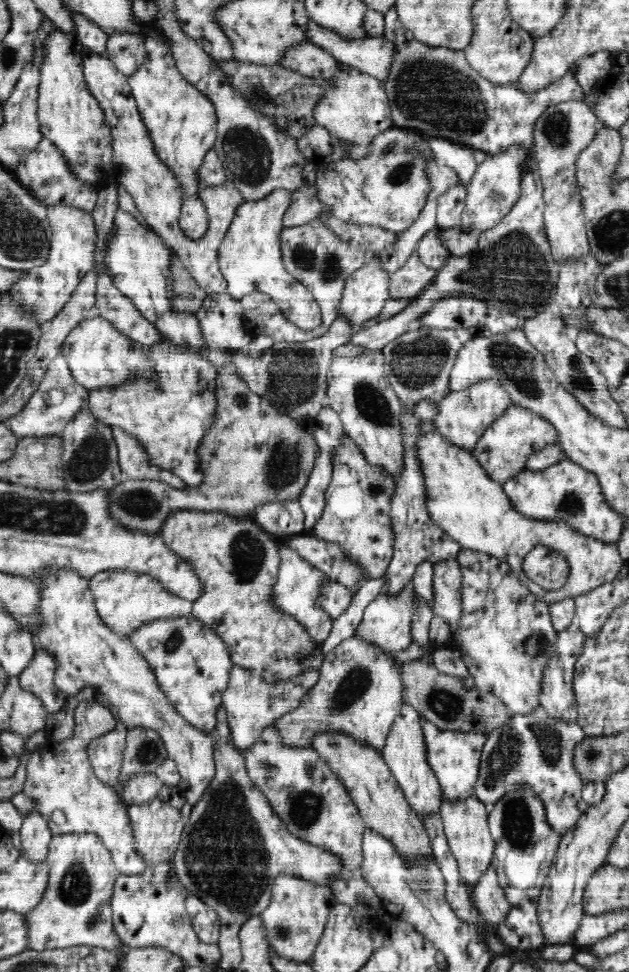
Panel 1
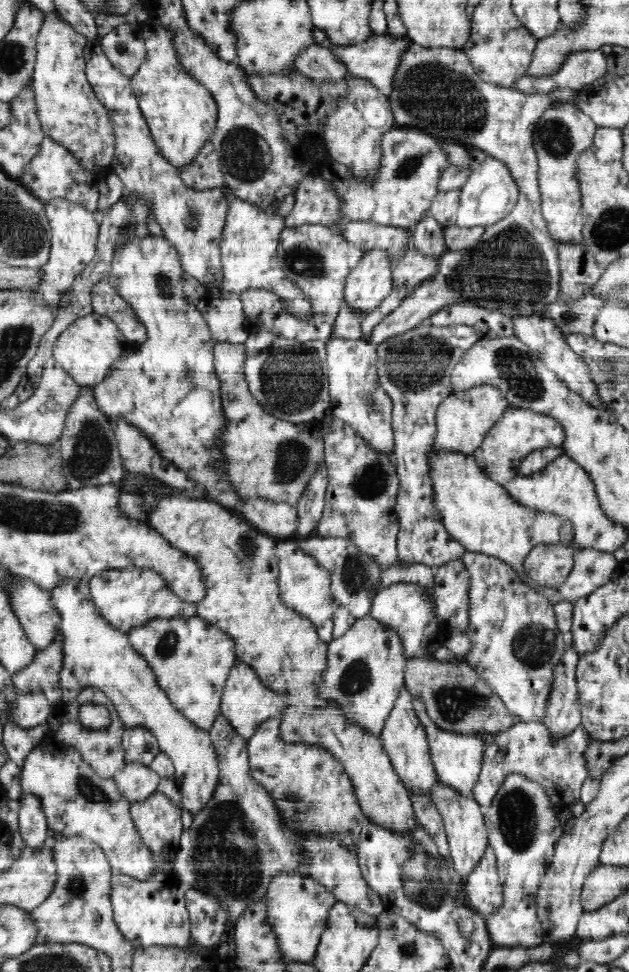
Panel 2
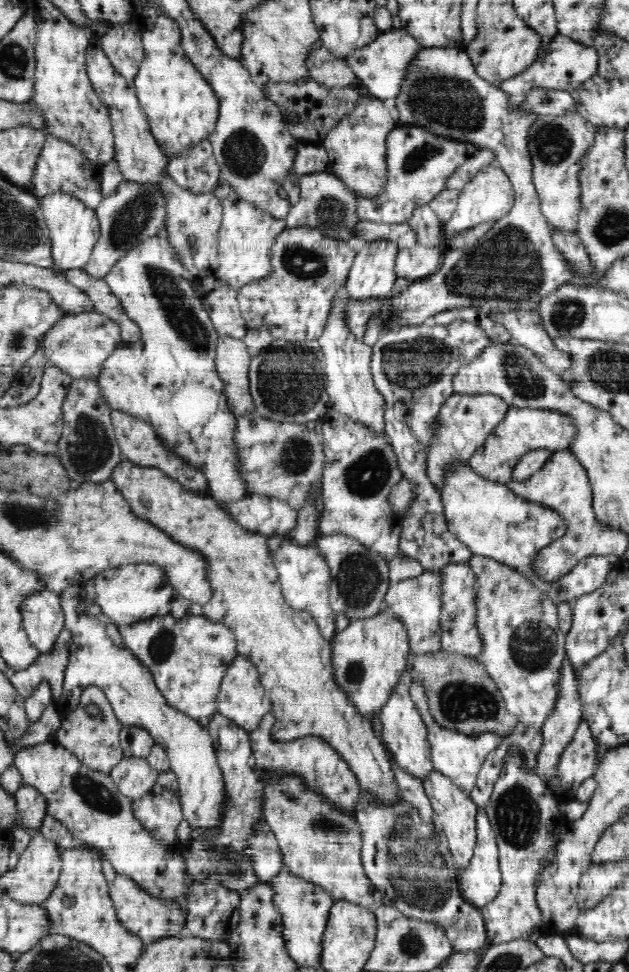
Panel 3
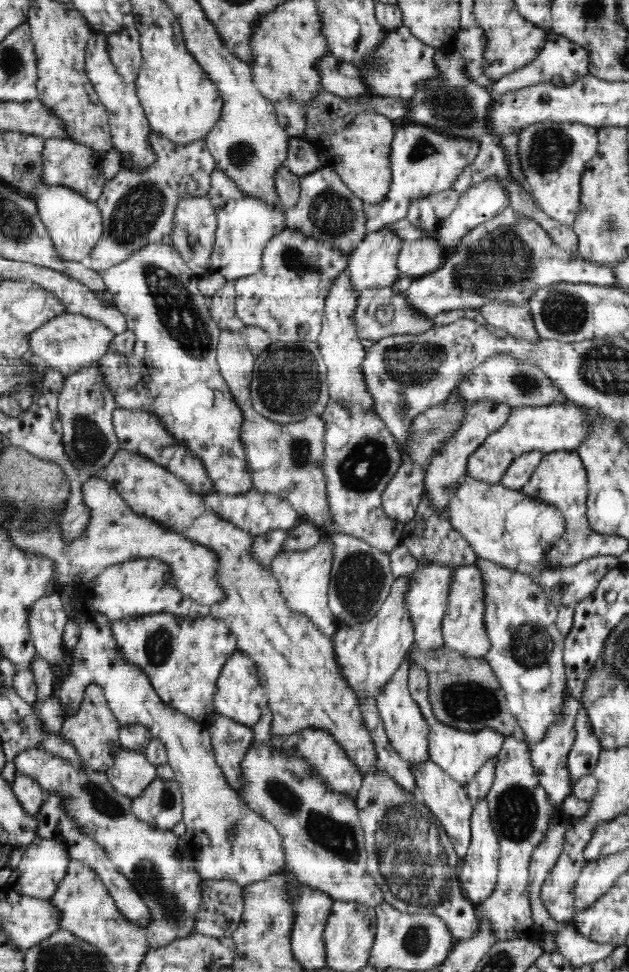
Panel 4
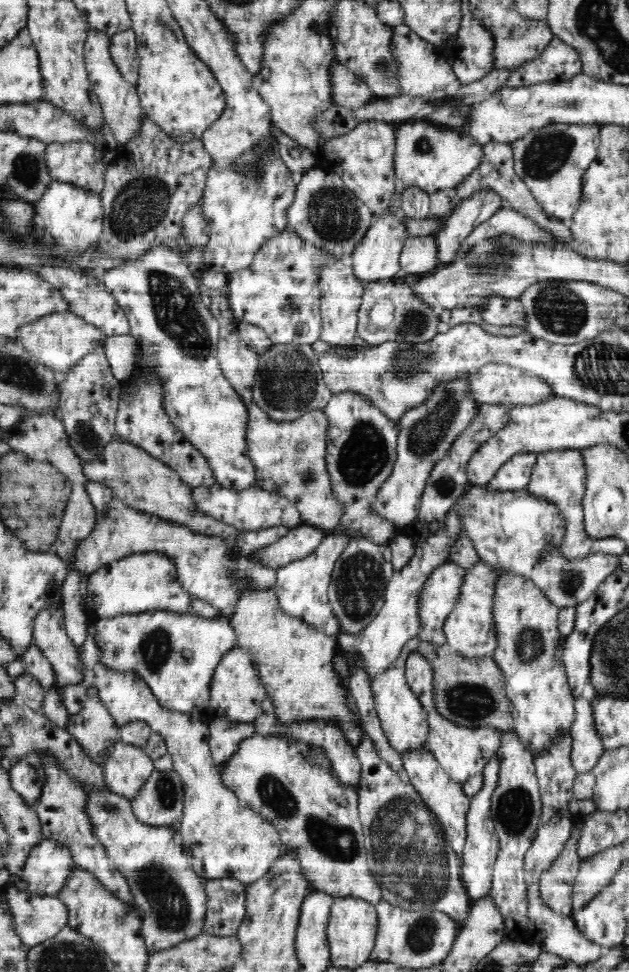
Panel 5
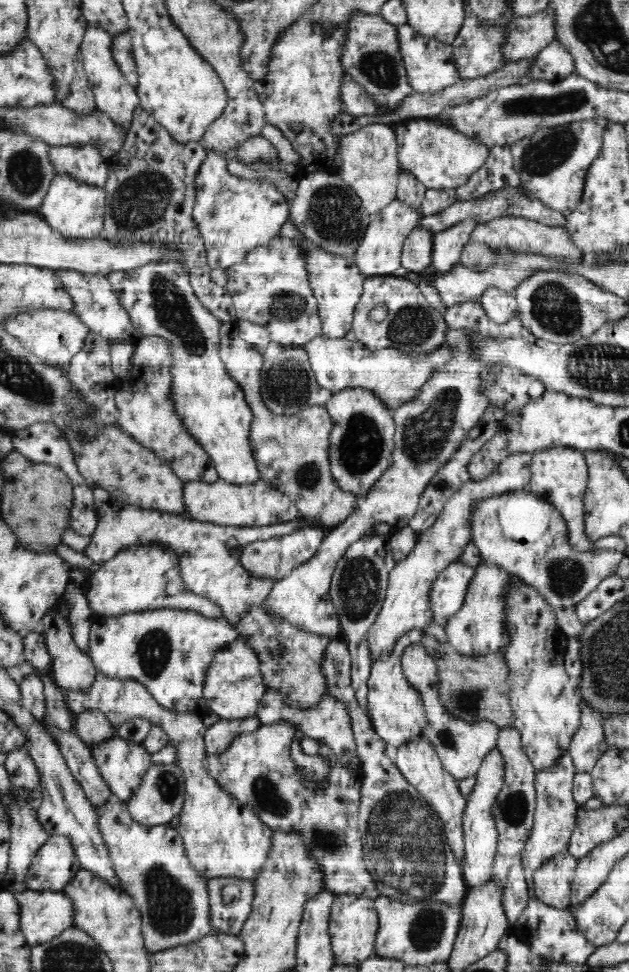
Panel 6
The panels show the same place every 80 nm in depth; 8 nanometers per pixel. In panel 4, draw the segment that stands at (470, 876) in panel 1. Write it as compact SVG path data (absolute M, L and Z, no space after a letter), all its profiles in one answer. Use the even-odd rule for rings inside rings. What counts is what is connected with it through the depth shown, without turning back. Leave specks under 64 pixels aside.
M430 759L414 765L411 771L414 773L416 780L417 793L423 798L426 806L429 807L429 810L440 821L440 824L442 824L442 828L447 832L458 857L464 859L467 848L471 843L471 814L474 806L464 786L456 782Z

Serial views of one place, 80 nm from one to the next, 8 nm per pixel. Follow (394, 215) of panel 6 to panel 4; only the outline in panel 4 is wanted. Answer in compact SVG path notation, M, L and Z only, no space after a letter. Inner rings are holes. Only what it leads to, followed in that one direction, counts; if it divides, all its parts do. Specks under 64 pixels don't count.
M386 227L368 233L350 252L347 269L354 289L360 292L394 285L399 280L396 260L402 245L400 237Z

